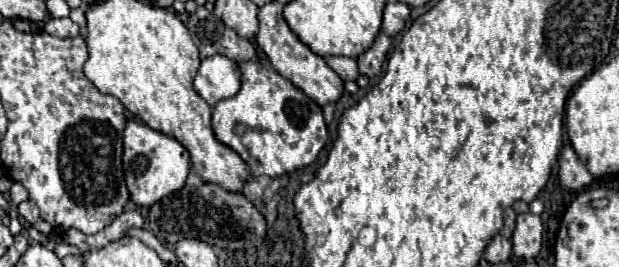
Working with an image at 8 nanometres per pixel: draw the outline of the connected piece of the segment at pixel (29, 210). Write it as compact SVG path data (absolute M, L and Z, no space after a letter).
M30 199L28 201L24 201L24 203L20 203L18 205L18 213L20 213L20 217L24 217L30 225L34 225L36 221L38 221L38 207L36 207L36 203L32 203Z

